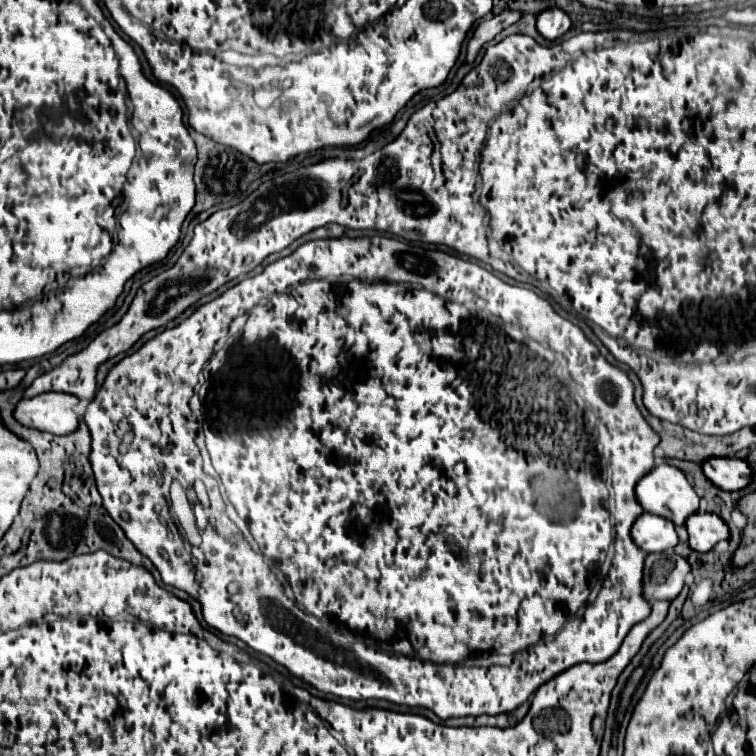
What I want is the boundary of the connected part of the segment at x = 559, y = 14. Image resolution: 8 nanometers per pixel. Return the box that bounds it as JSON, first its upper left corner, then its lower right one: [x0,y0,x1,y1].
[537,8,571,40]

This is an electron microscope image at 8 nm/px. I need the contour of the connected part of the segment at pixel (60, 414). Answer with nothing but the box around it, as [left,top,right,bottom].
[13,392,79,436]

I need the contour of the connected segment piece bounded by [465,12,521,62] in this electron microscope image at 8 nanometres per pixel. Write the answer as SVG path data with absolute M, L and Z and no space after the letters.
M501 12L501 14L493 16L491 20L481 22L481 24L477 26L473 38L471 38L469 44L467 44L467 60L465 60L465 62L473 62L473 60L477 58L477 54L479 54L479 50L483 48L483 44L491 42L503 28L515 24L519 18L521 18L519 12Z

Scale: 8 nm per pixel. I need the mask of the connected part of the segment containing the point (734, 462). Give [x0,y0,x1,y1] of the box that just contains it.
[703,458,753,490]

